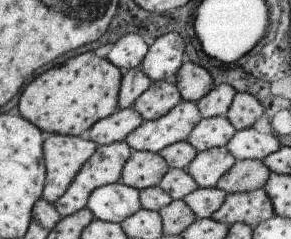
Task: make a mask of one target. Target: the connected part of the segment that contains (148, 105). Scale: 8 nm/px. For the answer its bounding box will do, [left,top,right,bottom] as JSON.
[131,81,179,121]

